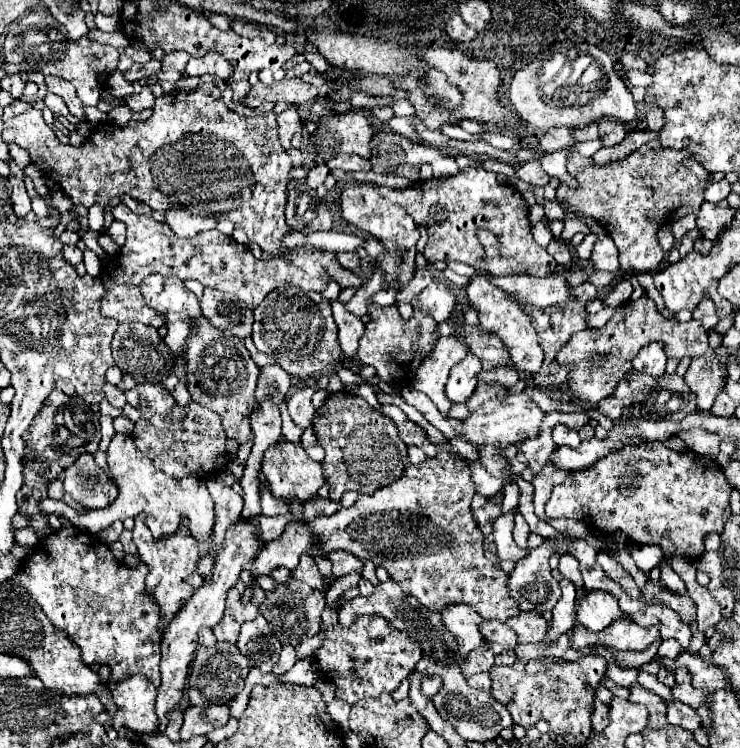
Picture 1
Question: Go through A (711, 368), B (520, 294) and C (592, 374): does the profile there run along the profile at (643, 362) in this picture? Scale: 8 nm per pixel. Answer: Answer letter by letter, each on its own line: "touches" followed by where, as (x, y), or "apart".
A: apart
B: apart
C: touches (647, 345)

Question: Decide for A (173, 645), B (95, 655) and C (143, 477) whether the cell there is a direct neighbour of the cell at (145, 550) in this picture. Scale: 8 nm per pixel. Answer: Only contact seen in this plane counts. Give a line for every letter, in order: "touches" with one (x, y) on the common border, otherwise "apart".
A: touches (183, 604)
B: touches (150, 597)
C: touches (171, 534)

